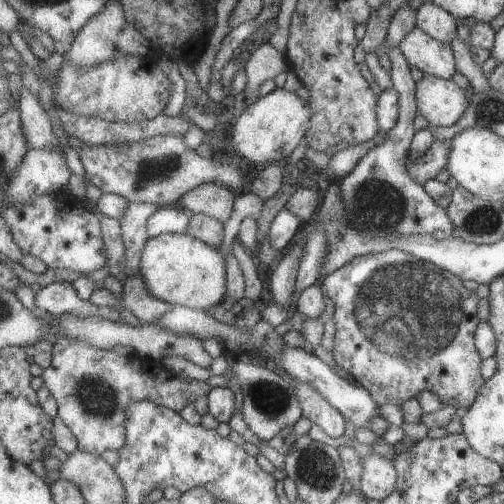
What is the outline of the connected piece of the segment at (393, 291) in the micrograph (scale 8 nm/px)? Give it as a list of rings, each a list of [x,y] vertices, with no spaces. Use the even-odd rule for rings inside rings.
[[[397,249],[352,258],[319,281],[325,296],[334,303],[331,350],[334,362],[371,395],[378,407],[394,404],[400,408],[416,398],[419,391],[430,390],[443,406],[468,408],[484,379],[479,373],[482,358],[474,345],[474,330],[478,323],[475,305],[479,298],[461,282],[449,271]]]

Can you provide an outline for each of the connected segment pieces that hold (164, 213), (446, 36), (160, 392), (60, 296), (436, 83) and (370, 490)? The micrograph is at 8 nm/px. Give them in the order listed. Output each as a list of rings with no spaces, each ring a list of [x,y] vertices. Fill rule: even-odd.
[[[178,205],[161,207],[147,218],[147,234],[156,237],[163,233],[185,233],[188,217],[189,213]]]
[[[422,3],[414,18],[414,23],[427,36],[447,44],[457,36],[456,21],[456,17],[431,3]]]
[[[59,336],[51,352],[54,359],[52,365],[43,371],[41,376],[44,381],[43,384],[57,399],[59,415],[69,425],[69,428],[72,428],[78,438],[80,449],[95,456],[101,454],[104,450],[118,451],[125,446],[124,418],[127,416],[125,410],[127,410],[129,403],[147,399],[156,405],[179,412],[186,404],[191,404],[202,394],[205,396],[212,389],[212,386],[207,381],[176,377],[161,362],[153,359],[139,357],[134,353],[124,357],[114,349],[96,349],[86,345],[84,342],[71,340],[67,337]]]
[[[55,281],[41,288],[35,294],[35,305],[37,310],[45,315],[74,312],[82,317],[99,315],[112,321],[122,321],[119,319],[119,313],[110,307],[96,307],[88,300],[84,301],[73,282]]]
[[[424,75],[415,85],[416,109],[431,128],[448,127],[464,113],[468,93],[452,79]]]
[[[373,451],[362,460],[360,491],[365,498],[381,502],[393,492],[397,480],[396,470],[391,461]]]

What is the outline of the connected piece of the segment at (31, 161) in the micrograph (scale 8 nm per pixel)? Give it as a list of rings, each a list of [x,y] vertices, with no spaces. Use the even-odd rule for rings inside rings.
[[[31,149],[11,177],[4,194],[11,203],[32,205],[38,197],[57,193],[71,178],[62,151]]]

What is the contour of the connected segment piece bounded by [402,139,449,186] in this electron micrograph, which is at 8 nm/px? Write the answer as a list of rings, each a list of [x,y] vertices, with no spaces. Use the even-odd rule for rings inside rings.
[[[435,139],[429,145],[429,148],[424,153],[421,153],[418,157],[409,157],[409,152],[407,157],[404,158],[404,166],[405,172],[417,183],[421,186],[426,180],[434,179],[437,176],[437,173],[440,170],[446,168],[446,158],[449,152],[449,139]]]

